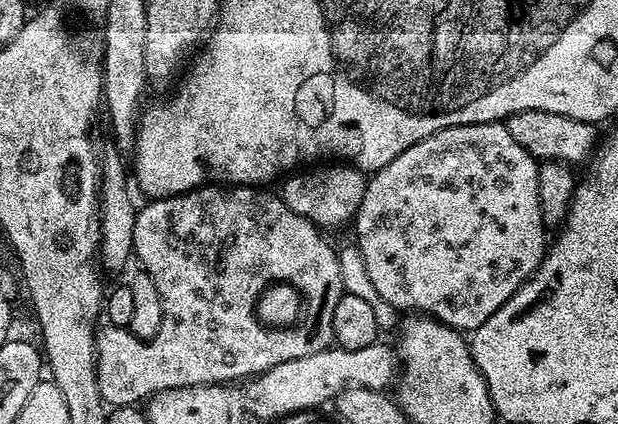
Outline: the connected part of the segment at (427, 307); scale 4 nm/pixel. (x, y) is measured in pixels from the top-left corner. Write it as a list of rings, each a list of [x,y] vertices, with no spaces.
[[[499,121],[499,122],[488,122],[488,123],[487,123],[487,124],[463,124],[463,125],[462,125],[462,126],[452,126],[452,127],[451,127],[451,128],[443,128],[443,129],[442,129],[442,130],[440,130],[440,131],[439,131],[439,132],[435,132],[435,133],[434,133],[434,134],[432,134],[432,135],[431,135],[431,136],[427,136],[427,137],[426,137],[426,138],[424,138],[424,139],[423,139],[423,140],[419,140],[419,144],[411,144],[411,148],[407,148],[407,152],[399,152],[399,156],[395,156],[395,160],[391,160],[391,164],[387,164],[387,165],[386,165],[386,166],[384,166],[384,167],[383,167],[383,168],[379,168],[379,169],[378,169],[378,170],[375,170],[375,171],[372,171],[372,173],[370,173],[370,174],[369,174],[369,175],[368,175],[368,178],[367,178],[367,181],[366,181],[366,183],[365,183],[365,192],[364,192],[364,194],[363,194],[363,204],[359,204],[359,212],[358,212],[358,213],[357,213],[357,216],[356,216],[356,219],[355,219],[355,227],[356,227],[356,226],[357,226],[357,242],[355,242],[355,248],[356,248],[356,250],[358,250],[358,251],[359,251],[359,253],[360,253],[360,254],[361,254],[361,255],[362,255],[362,256],[363,256],[363,260],[364,260],[364,261],[365,261],[365,263],[366,263],[366,264],[367,264],[367,276],[371,276],[371,284],[375,284],[375,292],[379,292],[379,296],[380,296],[380,297],[381,297],[381,299],[383,299],[383,300],[384,300],[384,302],[386,302],[386,303],[387,303],[387,304],[391,304],[391,305],[392,305],[392,306],[393,306],[393,308],[394,308],[394,311],[397,311],[397,312],[401,312],[401,310],[409,310],[409,311],[405,311],[405,312],[412,312],[412,313],[413,313],[413,314],[414,314],[414,315],[417,315],[417,316],[428,316],[428,317],[431,317],[431,318],[433,318],[433,319],[434,319],[434,320],[435,320],[435,321],[436,321],[436,322],[441,322],[441,323],[443,323],[443,325],[445,325],[445,326],[450,326],[450,328],[452,328],[452,330],[456,330],[456,331],[458,331],[458,332],[472,332],[472,331],[475,331],[475,330],[478,330],[478,328],[480,328],[480,327],[481,327],[481,325],[482,325],[482,324],[483,324],[483,320],[487,320],[487,316],[495,316],[495,312],[499,312],[499,308],[503,308],[503,304],[507,304],[507,300],[511,300],[511,296],[512,296],[512,295],[513,295],[513,293],[514,293],[514,292],[516,292],[516,291],[517,291],[517,289],[518,289],[518,288],[520,288],[520,286],[522,286],[522,284],[524,284],[524,283],[525,283],[525,281],[526,281],[526,280],[528,280],[528,279],[529,279],[529,278],[531,278],[531,277],[533,277],[533,273],[534,273],[534,272],[536,272],[536,271],[537,271],[537,269],[538,269],[538,268],[539,268],[539,264],[540,264],[540,263],[541,263],[541,261],[542,261],[542,260],[544,260],[544,258],[545,258],[545,252],[546,252],[546,249],[547,249],[547,237],[546,237],[546,238],[545,238],[545,233],[547,233],[547,227],[546,227],[546,224],[545,224],[545,221],[544,221],[544,220],[543,220],[543,216],[542,216],[542,215],[541,215],[541,209],[540,209],[540,208],[539,208],[539,176],[538,176],[538,175],[537,175],[537,168],[538,168],[538,165],[539,165],[539,162],[538,162],[538,159],[535,159],[535,158],[532,158],[532,157],[531,157],[531,156],[530,156],[530,154],[528,154],[528,152],[527,152],[527,151],[526,151],[526,150],[525,150],[525,149],[524,149],[524,148],[523,148],[523,144],[519,144],[519,143],[517,143],[517,141],[516,141],[516,140],[514,140],[514,139],[513,139],[513,137],[511,137],[511,132],[507,132],[507,128],[506,128],[506,127],[505,127],[505,124],[504,124],[504,121]]]

